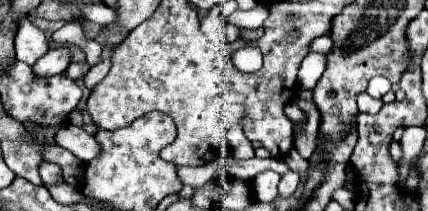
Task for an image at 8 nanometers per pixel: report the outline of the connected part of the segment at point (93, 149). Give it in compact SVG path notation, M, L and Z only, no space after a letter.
M64 126L58 134L56 134L56 142L70 150L76 158L80 158L82 162L90 162L94 158L100 156L102 148L96 140L96 136L90 136L86 132L82 132L82 126Z

